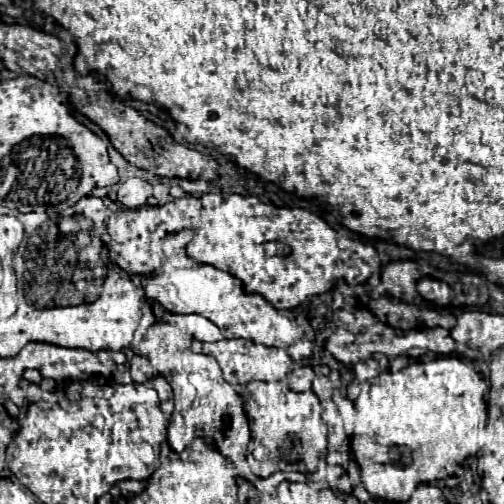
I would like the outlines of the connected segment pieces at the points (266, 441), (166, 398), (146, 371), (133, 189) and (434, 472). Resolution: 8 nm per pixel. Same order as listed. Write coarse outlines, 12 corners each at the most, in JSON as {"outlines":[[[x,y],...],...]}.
{"outlines":[[[248,383],[244,409],[256,477],[316,473],[328,427],[314,391]],[[162,377],[148,385],[158,393],[164,415],[174,411],[172,389]],[[134,355],[130,375],[134,383],[146,383],[158,375],[146,357]],[[138,177],[124,179],[116,201],[124,207],[142,207],[150,185]],[[447,356],[358,383],[364,489],[408,501],[484,447],[490,383]]]}

